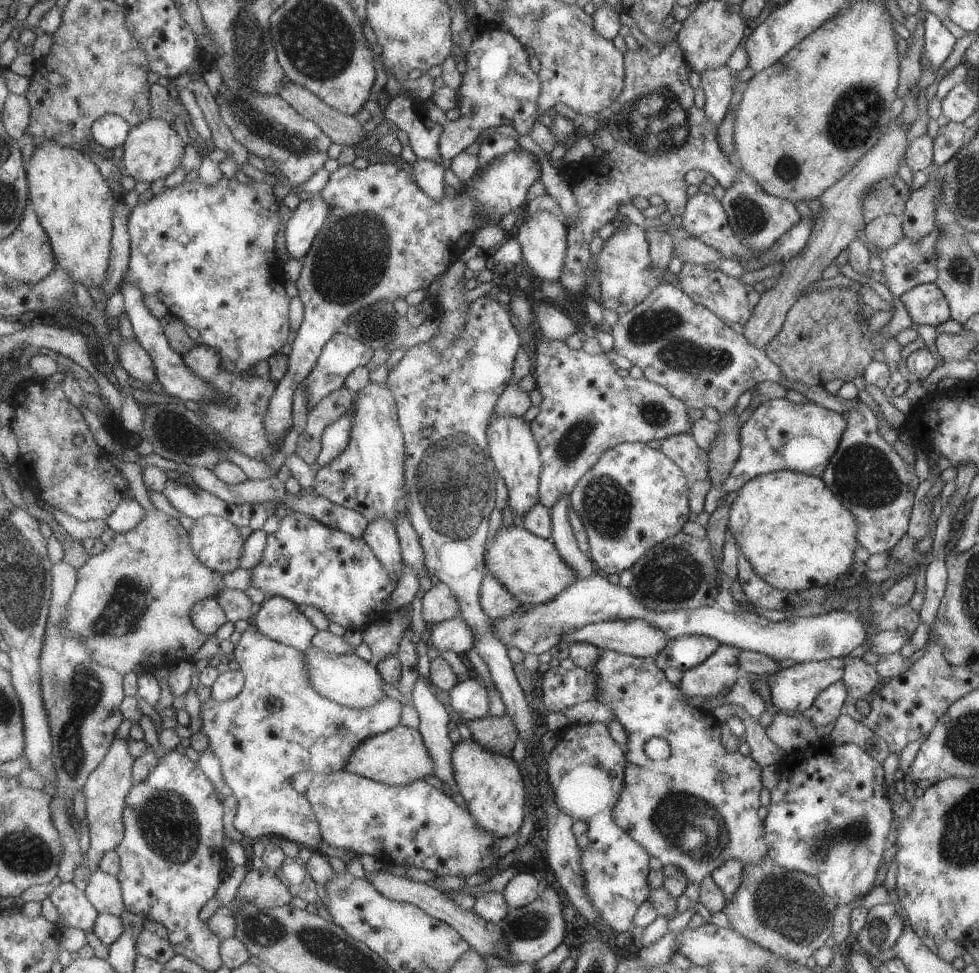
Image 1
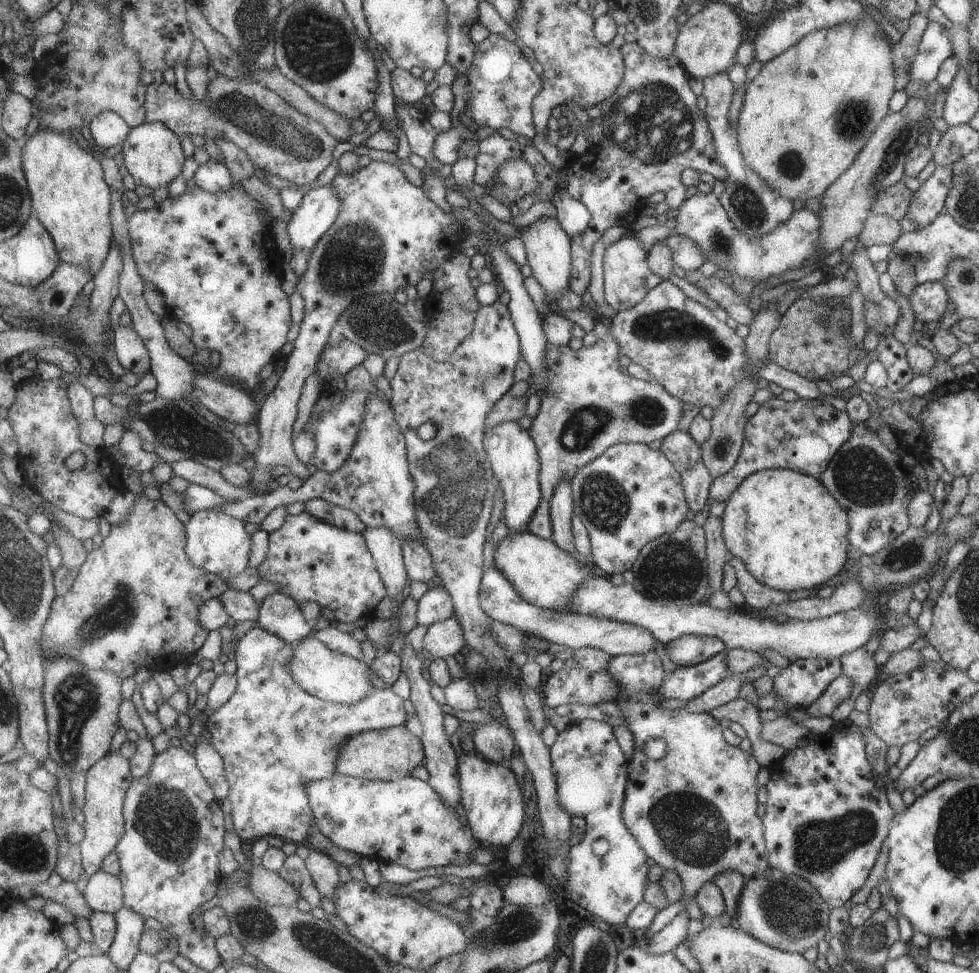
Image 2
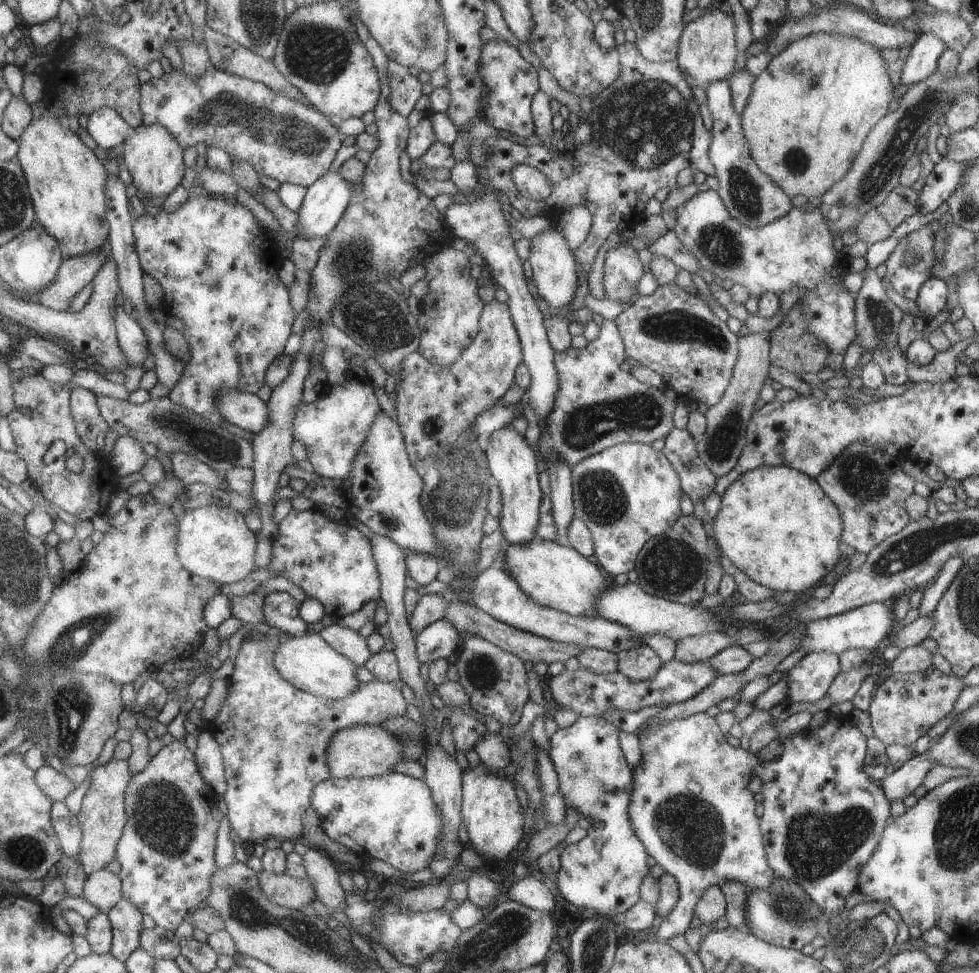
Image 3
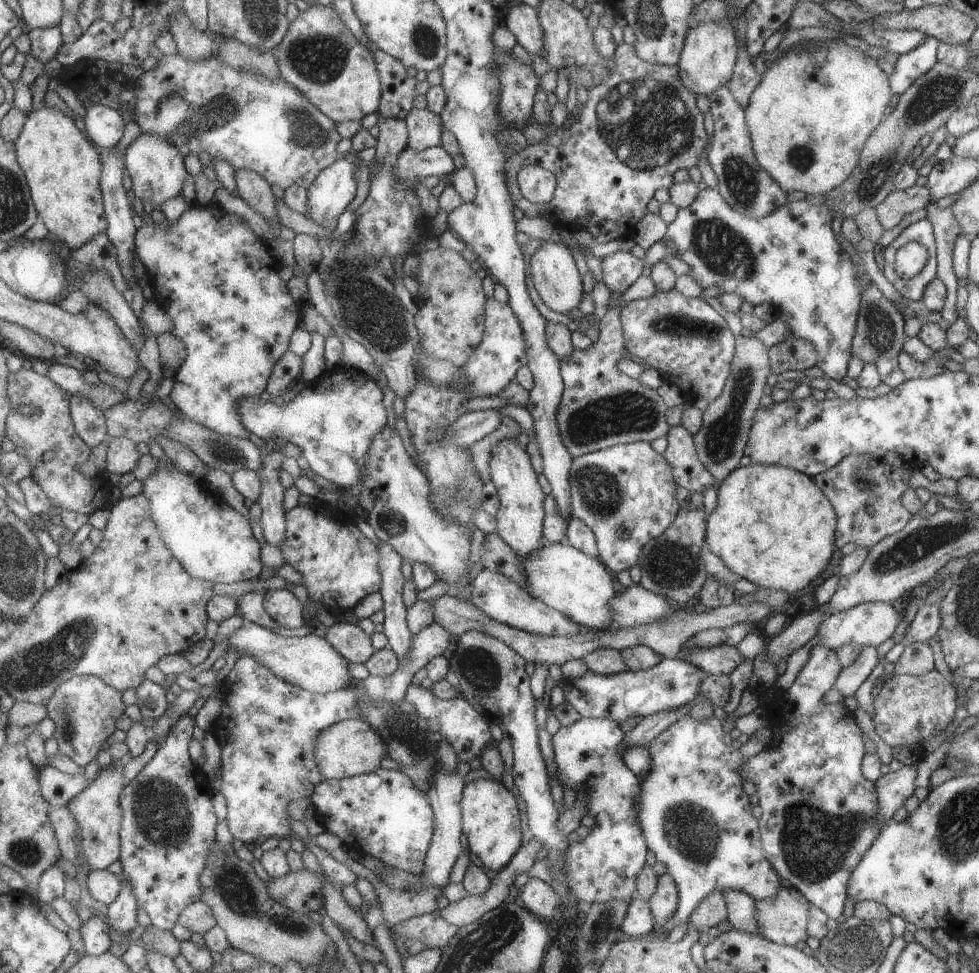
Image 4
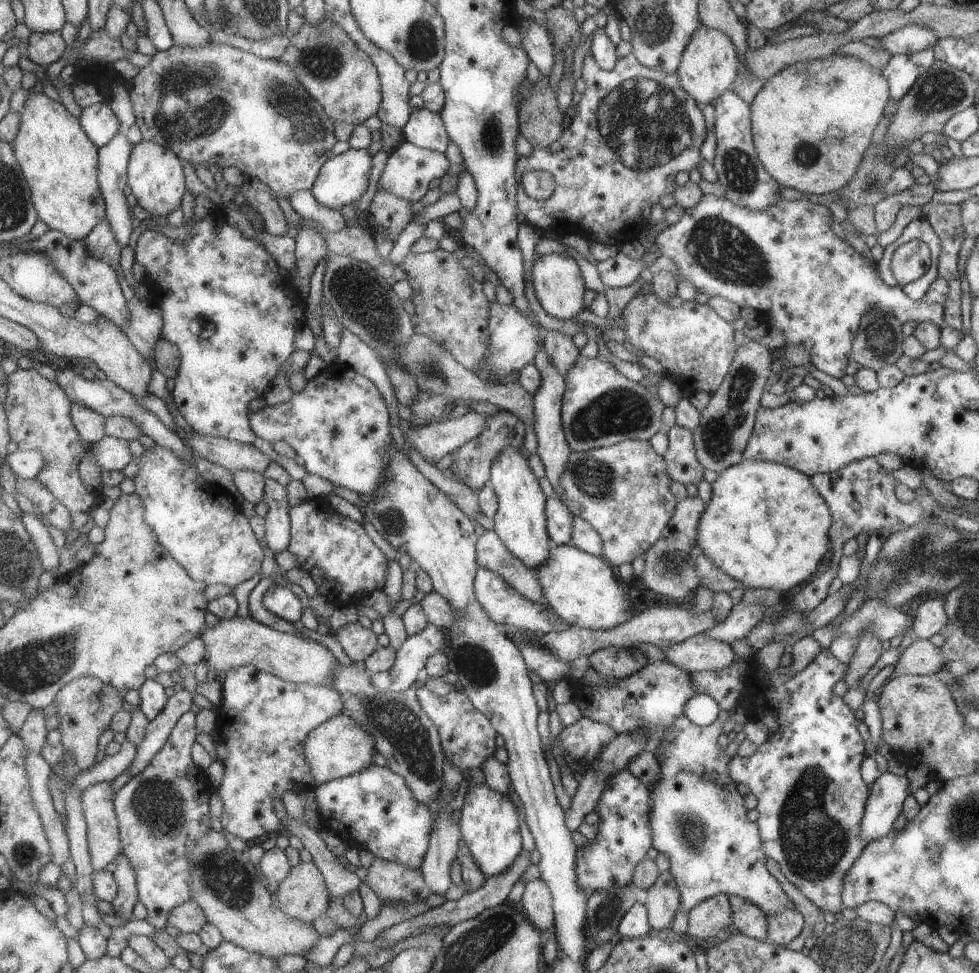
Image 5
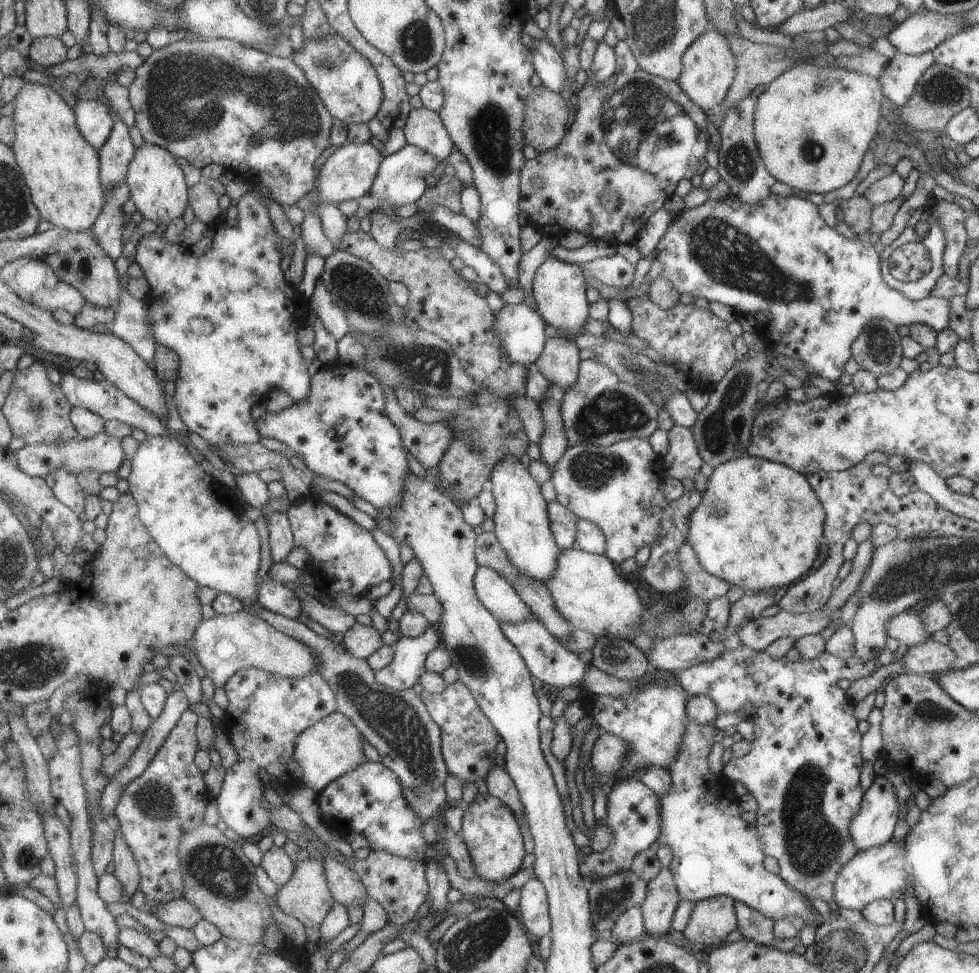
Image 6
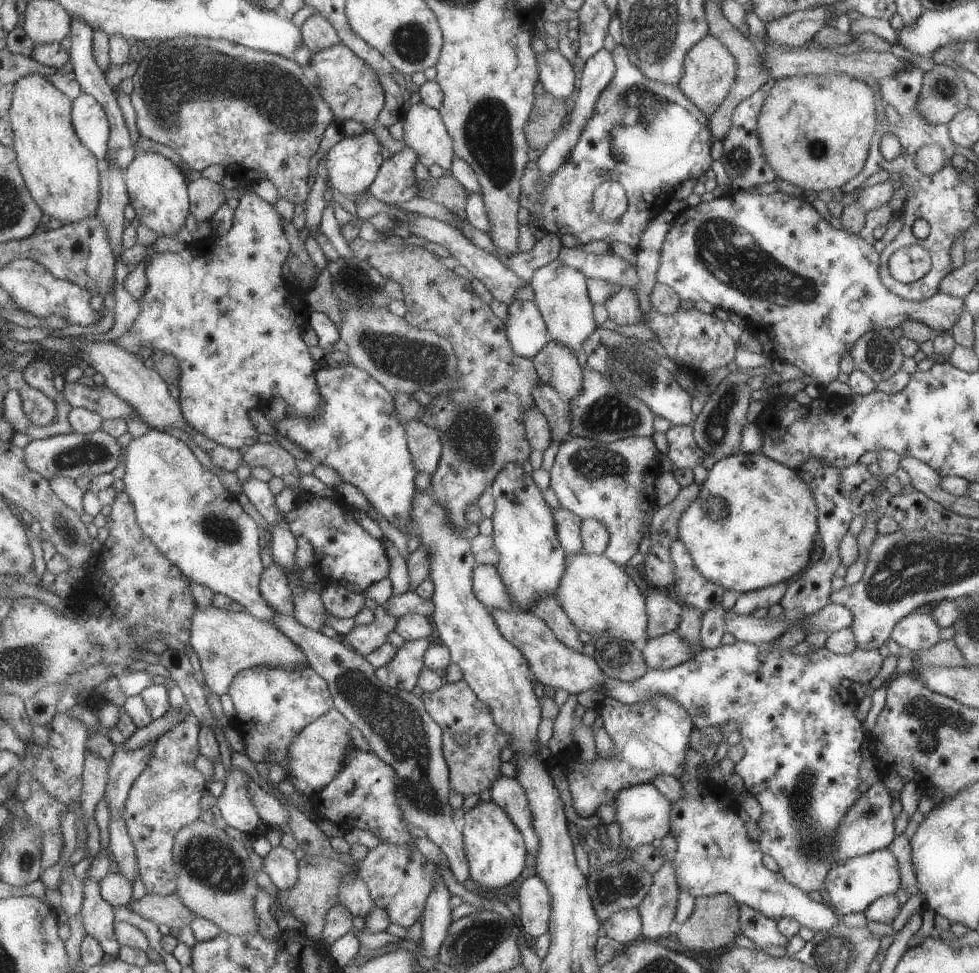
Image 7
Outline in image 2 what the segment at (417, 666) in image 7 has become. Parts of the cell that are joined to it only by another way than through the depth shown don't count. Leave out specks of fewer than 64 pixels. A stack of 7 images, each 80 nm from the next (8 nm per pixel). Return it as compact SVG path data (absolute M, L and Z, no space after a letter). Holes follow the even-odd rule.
M453 616L434 622L427 627L422 637L422 656L431 654L433 659L444 659L454 655L465 646L462 628ZM254 625L238 641L233 641L232 657L236 662L236 689L225 704L216 709L203 709L204 728L211 734L211 746L222 758L224 777L228 782L231 803L231 824L240 840L255 841L260 838L279 836L284 842L295 845L307 840L312 810L310 809L304 784L307 781L329 778L336 772L336 758L340 748L350 736L363 731L376 731L404 724L406 714L403 699L391 689L375 689L357 703L344 705L324 701L310 695L294 682L288 664L292 659L293 646L278 636L265 632Z

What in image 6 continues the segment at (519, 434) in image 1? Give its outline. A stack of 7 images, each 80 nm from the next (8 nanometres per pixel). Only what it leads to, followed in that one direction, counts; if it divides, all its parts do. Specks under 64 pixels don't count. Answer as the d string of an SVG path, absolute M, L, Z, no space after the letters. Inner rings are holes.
M511 455L501 457L493 466L489 479L496 506L492 517L494 534L501 550L517 572L545 584L545 580L551 578L557 568L557 554L560 549L551 534L547 503L541 495L540 484L535 482L520 460Z

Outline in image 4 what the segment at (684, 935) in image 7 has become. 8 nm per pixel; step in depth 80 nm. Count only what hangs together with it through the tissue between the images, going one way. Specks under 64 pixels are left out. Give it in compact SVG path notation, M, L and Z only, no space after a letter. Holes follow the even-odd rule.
M721 891L710 892L689 915L689 924L699 932L708 930L726 918L726 902Z

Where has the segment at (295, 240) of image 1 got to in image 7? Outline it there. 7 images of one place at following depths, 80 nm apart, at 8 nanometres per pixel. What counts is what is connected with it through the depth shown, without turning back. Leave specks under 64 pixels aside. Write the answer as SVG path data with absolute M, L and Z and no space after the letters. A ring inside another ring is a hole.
M368 128L357 136L344 137L341 142L333 144L324 156L325 168L327 169L326 189L338 192L339 195L346 198L357 194L357 192L365 192L365 188L371 185L382 164L381 147L379 140Z

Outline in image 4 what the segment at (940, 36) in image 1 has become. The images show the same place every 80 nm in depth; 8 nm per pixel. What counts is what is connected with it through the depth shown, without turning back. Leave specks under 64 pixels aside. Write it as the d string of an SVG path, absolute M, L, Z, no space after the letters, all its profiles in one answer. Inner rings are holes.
M929 35L909 52L898 55L894 71L888 74L892 94L901 94L918 76L925 74L936 63L940 42Z

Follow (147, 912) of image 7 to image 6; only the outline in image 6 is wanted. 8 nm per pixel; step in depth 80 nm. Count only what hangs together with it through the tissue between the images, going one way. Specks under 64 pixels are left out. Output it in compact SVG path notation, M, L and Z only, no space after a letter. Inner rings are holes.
M171 900L165 904L155 906L157 912L151 912L164 925L180 927L193 930L201 921L201 916L197 906L189 903L189 900Z

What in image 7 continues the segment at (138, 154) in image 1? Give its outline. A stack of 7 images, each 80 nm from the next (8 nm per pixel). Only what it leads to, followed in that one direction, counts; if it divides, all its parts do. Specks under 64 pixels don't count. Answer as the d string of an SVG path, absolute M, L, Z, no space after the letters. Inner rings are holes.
M140 152L126 169L126 180L136 217L158 237L169 237L182 227L185 228L185 220L191 214L192 201L188 179L178 164L173 164L159 152Z

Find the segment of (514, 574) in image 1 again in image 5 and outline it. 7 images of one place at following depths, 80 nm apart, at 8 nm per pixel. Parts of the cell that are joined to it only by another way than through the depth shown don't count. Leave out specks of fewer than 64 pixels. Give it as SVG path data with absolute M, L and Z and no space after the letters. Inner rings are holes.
M571 544L553 545L548 551L548 559L539 565L538 569L533 570L533 574L541 587L546 605L555 611L567 626L605 630L625 622L633 614L633 604L628 601L628 593L625 594L619 588L613 567L603 557L587 554Z

